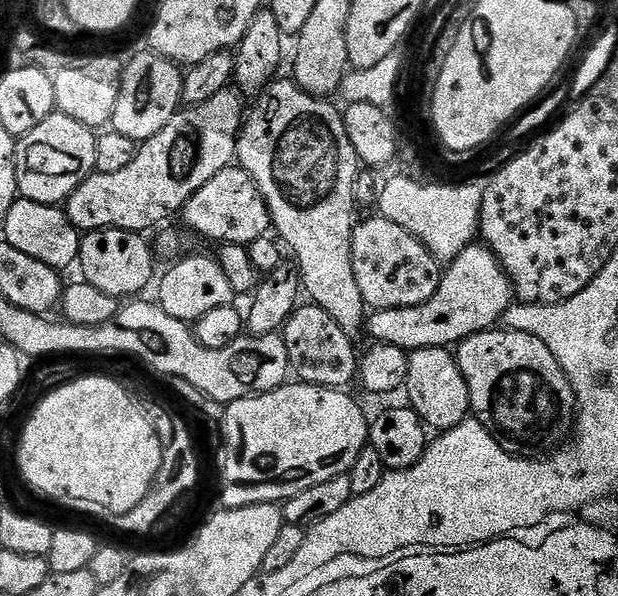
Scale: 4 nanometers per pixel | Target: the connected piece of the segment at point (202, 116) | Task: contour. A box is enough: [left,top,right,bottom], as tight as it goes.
[64,89,244,233]

